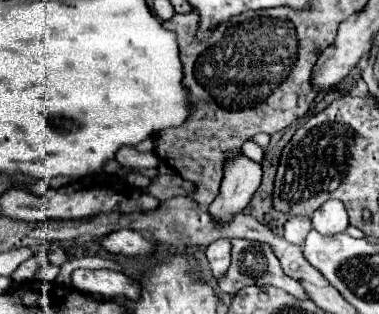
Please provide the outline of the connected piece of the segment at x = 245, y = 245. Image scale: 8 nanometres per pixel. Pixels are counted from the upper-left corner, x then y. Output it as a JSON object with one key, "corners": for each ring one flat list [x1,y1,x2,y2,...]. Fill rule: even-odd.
{"corners":[[232,238,230,242,232,242,232,266,230,266,228,274,218,282,222,292,238,294,244,286,254,286,254,284,256,286,264,286,264,284,270,284,270,286,276,286,276,288,284,288,284,290,292,292,298,298,306,298,300,282,294,282,294,278,288,278,282,272,282,266,280,266,278,258,274,256,274,252,272,252,272,248,268,244,254,242,254,240,244,240,244,238]]}

